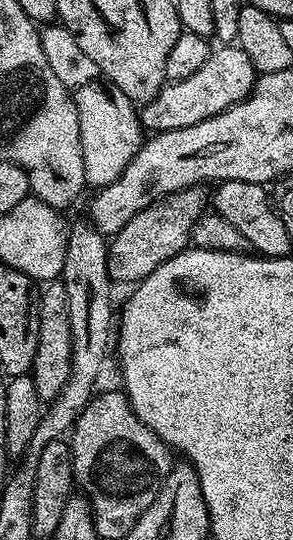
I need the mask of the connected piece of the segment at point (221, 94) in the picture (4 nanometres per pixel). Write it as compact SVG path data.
M238 46L217 47L190 78L165 83L160 93L139 109L140 127L155 134L182 130L182 126L194 126L194 122L206 122L206 118L214 118L214 114L222 114L222 110L244 99L251 92L257 75L250 58L246 58Z

